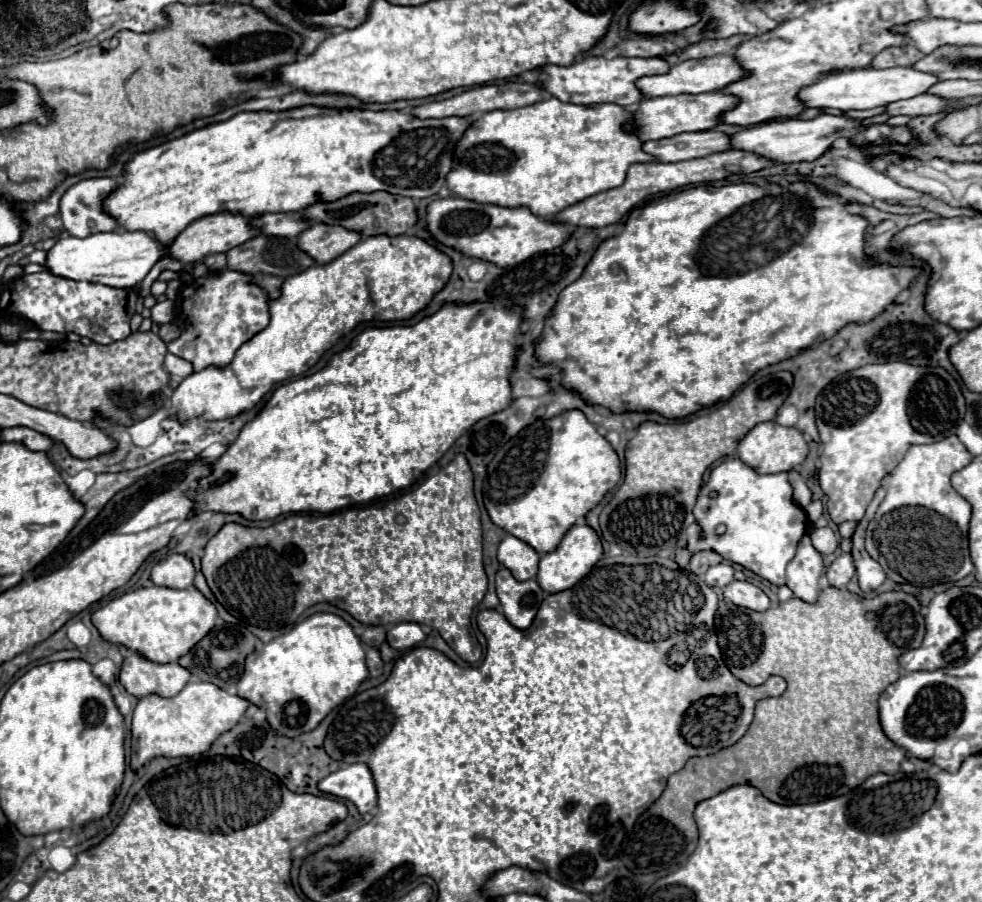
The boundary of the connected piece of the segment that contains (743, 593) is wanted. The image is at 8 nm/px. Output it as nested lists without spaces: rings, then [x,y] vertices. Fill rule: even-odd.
[[[732,581],[724,587],[724,597],[738,607],[746,607],[752,611],[766,611],[770,607],[770,599],[764,591],[748,581]]]

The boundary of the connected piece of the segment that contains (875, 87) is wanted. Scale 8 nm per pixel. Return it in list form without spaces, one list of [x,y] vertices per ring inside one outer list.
[[[892,67],[892,69],[856,69],[856,71],[844,71],[826,75],[814,85],[804,87],[800,91],[800,99],[808,107],[826,107],[826,109],[840,109],[840,111],[852,111],[852,109],[874,109],[884,107],[894,101],[912,99],[922,93],[926,93],[932,85],[940,83],[936,75],[922,73],[914,67]]]

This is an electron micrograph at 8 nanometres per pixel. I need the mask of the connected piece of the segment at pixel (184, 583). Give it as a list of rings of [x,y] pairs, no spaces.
[[[168,555],[152,567],[150,579],[154,585],[170,587],[170,589],[188,589],[194,583],[194,565],[184,555]]]

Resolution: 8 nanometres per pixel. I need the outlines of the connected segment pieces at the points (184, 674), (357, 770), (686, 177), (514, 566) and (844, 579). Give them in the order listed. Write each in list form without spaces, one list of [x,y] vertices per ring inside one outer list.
[[[130,653],[124,659],[120,671],[120,683],[130,695],[138,699],[148,695],[158,697],[178,695],[190,681],[190,677],[192,675],[188,675],[188,671],[184,671],[184,667],[180,667],[178,663],[158,665],[140,657],[138,653]]]
[[[354,763],[330,773],[318,783],[318,789],[342,799],[350,799],[360,813],[372,813],[378,807],[376,783],[366,763]]]
[[[724,151],[724,153],[712,153],[700,159],[690,159],[690,161],[678,161],[678,163],[634,163],[628,169],[626,181],[622,187],[610,189],[610,191],[602,191],[598,195],[592,195],[568,209],[564,209],[562,213],[558,213],[558,221],[574,225],[574,227],[606,227],[612,223],[618,223],[630,209],[634,209],[638,203],[642,203],[644,199],[658,195],[658,193],[672,193],[680,187],[686,185],[700,185],[700,183],[712,183],[712,181],[720,181],[726,179],[732,173],[754,173],[754,171],[762,171],[766,169],[770,163],[774,163],[772,159],[766,159],[762,155],[756,153],[748,153],[748,151]]]
[[[508,535],[498,547],[498,561],[506,569],[510,569],[510,573],[518,581],[528,581],[528,579],[536,579],[540,555],[530,545]]]
[[[842,553],[840,557],[836,557],[836,561],[828,567],[826,571],[826,577],[828,577],[828,583],[836,589],[842,589],[848,585],[848,581],[854,577],[856,569],[854,569],[854,563],[852,563],[852,555],[848,553]]]

